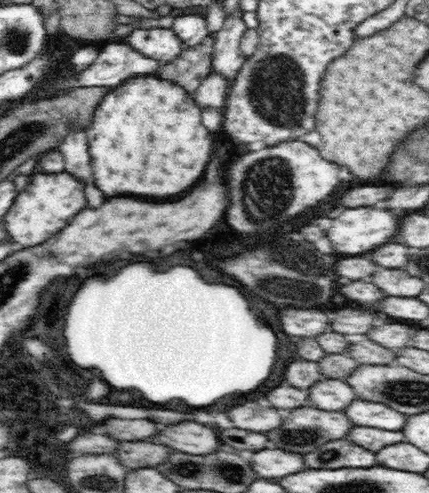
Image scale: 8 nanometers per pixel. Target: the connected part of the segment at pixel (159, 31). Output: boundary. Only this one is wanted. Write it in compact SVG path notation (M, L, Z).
M171 28L134 29L122 39L122 43L147 59L165 64L172 62L184 50Z

